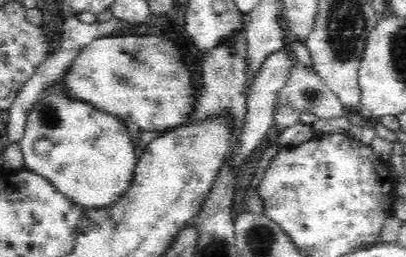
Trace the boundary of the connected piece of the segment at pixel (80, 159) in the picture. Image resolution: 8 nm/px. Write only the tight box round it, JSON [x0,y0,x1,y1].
[20,74,138,209]

